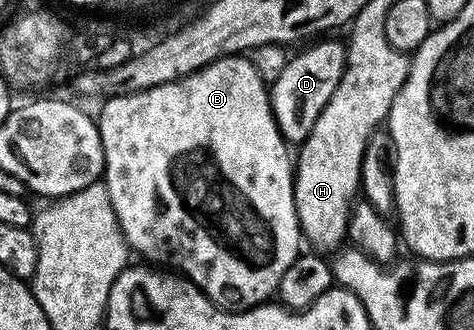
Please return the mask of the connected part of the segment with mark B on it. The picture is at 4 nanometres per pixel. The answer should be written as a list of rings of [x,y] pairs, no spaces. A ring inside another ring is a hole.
[[[246,56],[217,58],[195,74],[187,78],[178,78],[175,82],[165,82],[135,94],[116,94],[105,99],[102,111],[96,114],[100,140],[103,146],[104,185],[108,188],[108,200],[112,200],[112,208],[116,212],[116,220],[120,224],[126,244],[139,259],[162,268],[169,268],[190,279],[194,285],[206,293],[206,297],[215,306],[221,306],[231,312],[250,310],[253,306],[261,306],[275,297],[280,276],[288,272],[288,264],[296,260],[300,253],[300,231],[298,229],[298,213],[294,203],[294,168],[292,150],[283,138],[274,119],[270,107],[270,95],[267,83],[262,83],[258,70]]]

